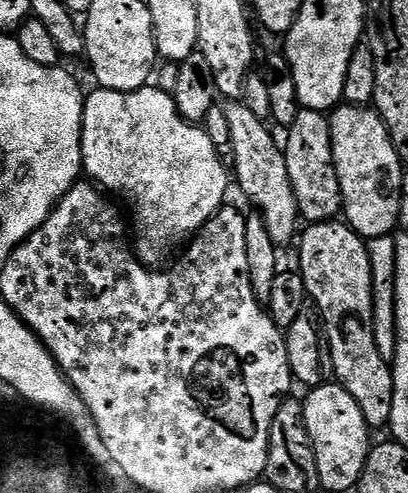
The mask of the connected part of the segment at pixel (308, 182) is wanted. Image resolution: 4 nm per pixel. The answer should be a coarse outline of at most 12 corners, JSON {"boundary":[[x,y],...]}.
{"boundary":[[299,110],[284,139],[299,216],[343,210],[330,120]]}

